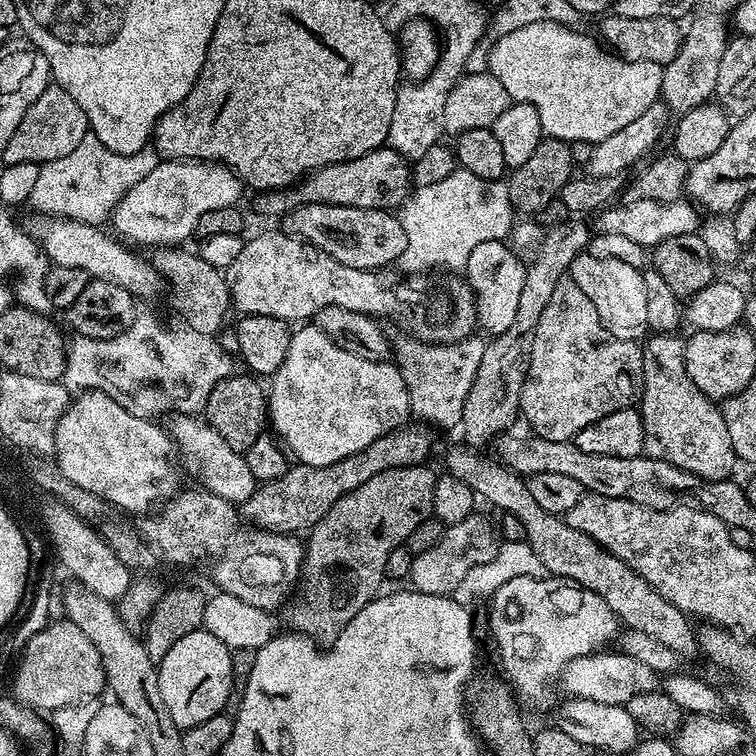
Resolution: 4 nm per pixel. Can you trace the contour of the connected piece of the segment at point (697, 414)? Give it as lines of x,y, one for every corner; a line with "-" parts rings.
670,332
655,333
643,341
644,383
638,397
638,411
644,427
643,455
670,462
670,466
678,466
678,470
686,470
699,480
727,480
738,465
734,442
730,442
730,430
726,430
723,411
706,394
702,394
702,390
690,382
690,374
686,374
684,341
683,335

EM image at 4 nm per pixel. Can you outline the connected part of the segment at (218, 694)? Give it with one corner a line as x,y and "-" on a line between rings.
197,630
186,634
186,638
178,638
174,646
166,654
166,658
158,661
158,691
162,693
162,702
166,702
166,710
170,710
170,718
183,730
204,724
208,720
221,715
225,711
224,703
228,695
234,692
232,687
232,653
229,648
214,636
214,634

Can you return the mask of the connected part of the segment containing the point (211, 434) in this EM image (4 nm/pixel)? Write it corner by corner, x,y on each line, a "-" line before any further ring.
180,414
175,417
177,420
170,427
170,435
178,449
179,455
188,459
188,464
200,475
200,480
205,489
218,498
226,498
233,506
242,506
250,494
254,494
258,482
254,474
250,474
250,466
246,466
243,455
234,451
230,442
214,430
207,419
197,418
192,414

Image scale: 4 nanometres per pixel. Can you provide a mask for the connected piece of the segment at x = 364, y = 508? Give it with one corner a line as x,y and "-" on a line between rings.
428,466
382,470
382,474
374,474
370,482
362,482
358,490
350,490
350,494
338,498
338,502
326,510
326,518
319,520
307,533
302,579
298,591
282,609
282,615
288,619
287,627
291,631
303,632
320,646
330,646
350,622
350,618
354,618
358,610
376,599
383,589
380,587
386,584
384,571
390,550
407,545
416,527
422,526
422,522
433,515
432,503
437,477
437,473
432,473

